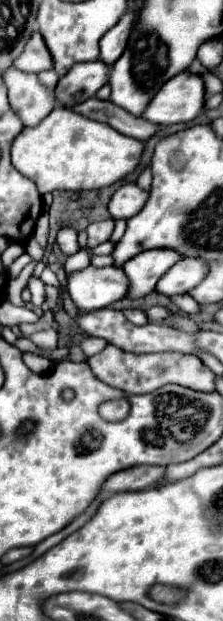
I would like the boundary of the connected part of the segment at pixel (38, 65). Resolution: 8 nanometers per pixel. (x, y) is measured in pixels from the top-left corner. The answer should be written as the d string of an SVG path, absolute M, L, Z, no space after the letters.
M36 31L32 33L30 41L26 43L26 49L24 49L24 55L20 55L16 59L16 67L20 71L48 71L52 69L52 57L50 57L50 51L44 43L44 37Z

